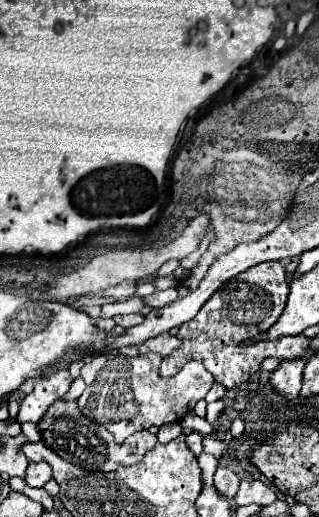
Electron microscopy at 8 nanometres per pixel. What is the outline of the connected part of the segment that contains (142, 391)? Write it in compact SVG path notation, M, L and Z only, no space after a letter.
M97 354L93 360L85 362L81 368L81 378L87 388L77 398L79 410L89 418L107 428L117 444L123 444L131 434L139 430L147 430L149 426L163 426L169 422L179 422L189 414L197 400L205 398L205 394L213 386L213 376L207 368L189 360L175 376L161 378L159 376L161 358L157 354L139 354L135 358L125 358L117 354Z

